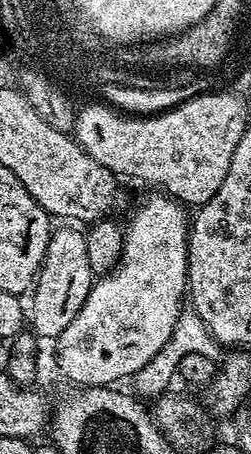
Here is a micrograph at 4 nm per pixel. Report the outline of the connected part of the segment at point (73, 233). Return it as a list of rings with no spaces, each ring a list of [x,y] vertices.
[[[73,224],[58,226],[61,227],[58,230],[56,227],[49,235],[45,259],[37,274],[37,281],[31,287],[33,306],[31,302],[27,310],[32,333],[41,340],[56,340],[63,328],[67,328],[67,324],[79,316],[79,308],[83,308],[95,281],[91,260],[87,260],[86,231]]]

